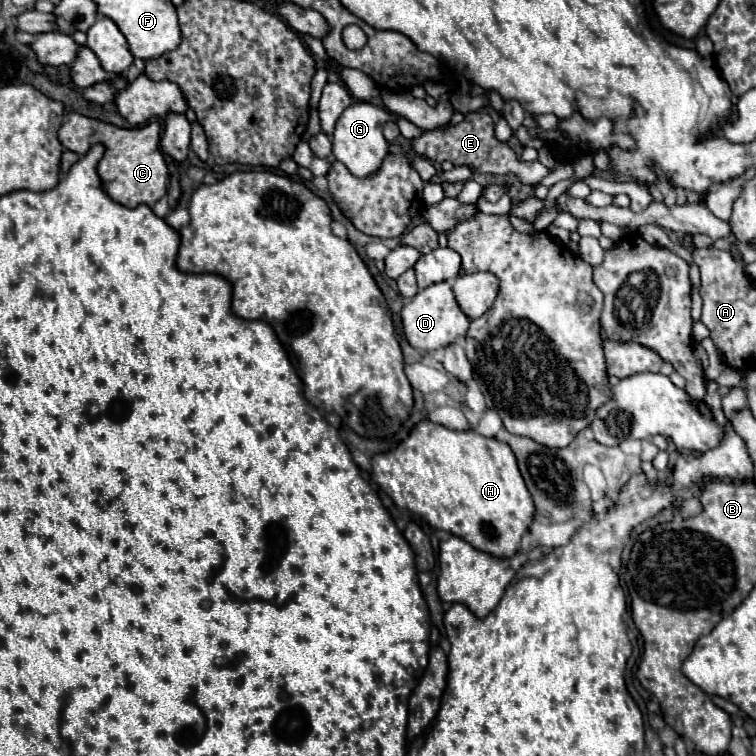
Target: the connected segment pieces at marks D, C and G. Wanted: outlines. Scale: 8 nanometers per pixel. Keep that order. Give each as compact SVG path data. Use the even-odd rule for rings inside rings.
M448 281L434 283L430 287L418 291L410 299L410 303L406 303L402 309L402 329L404 329L408 343L416 349L426 351L426 353L432 353L440 347L446 347L450 341L464 335L468 331L468 325L470 325L470 319L458 307Z
M72 113L68 121L60 127L58 139L64 149L84 155L94 143L106 147L104 159L98 163L98 175L102 179L102 189L124 207L136 207L140 203L152 207L160 197L166 195L168 167L160 153L160 125L148 123L138 129L120 129L102 121L88 119L80 113Z
M354 101L338 119L336 129L332 133L332 153L338 161L342 161L348 171L356 177L366 177L370 173L374 173L374 169L378 169L378 165L382 163L382 157L388 155L388 141L382 135L384 123L390 119L390 115L372 105L372 103L360 103Z

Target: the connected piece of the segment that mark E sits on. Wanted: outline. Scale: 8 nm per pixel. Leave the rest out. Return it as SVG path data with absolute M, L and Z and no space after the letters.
M478 111L478 113L470 113L464 117L462 123L458 125L450 125L448 129L440 131L440 129L434 129L434 131L424 131L422 137L418 139L412 139L412 149L434 161L434 163L442 163L442 161L450 161L454 163L456 167L460 165L466 165L474 171L480 171L480 173L492 173L492 175L508 175L508 173L514 173L520 177L522 183L526 185L532 185L532 187L538 187L540 181L545 178L549 173L547 167L544 167L540 161L532 161L532 163L522 163L516 153L502 141L498 141L494 137L494 123L490 119L488 113L484 111Z

